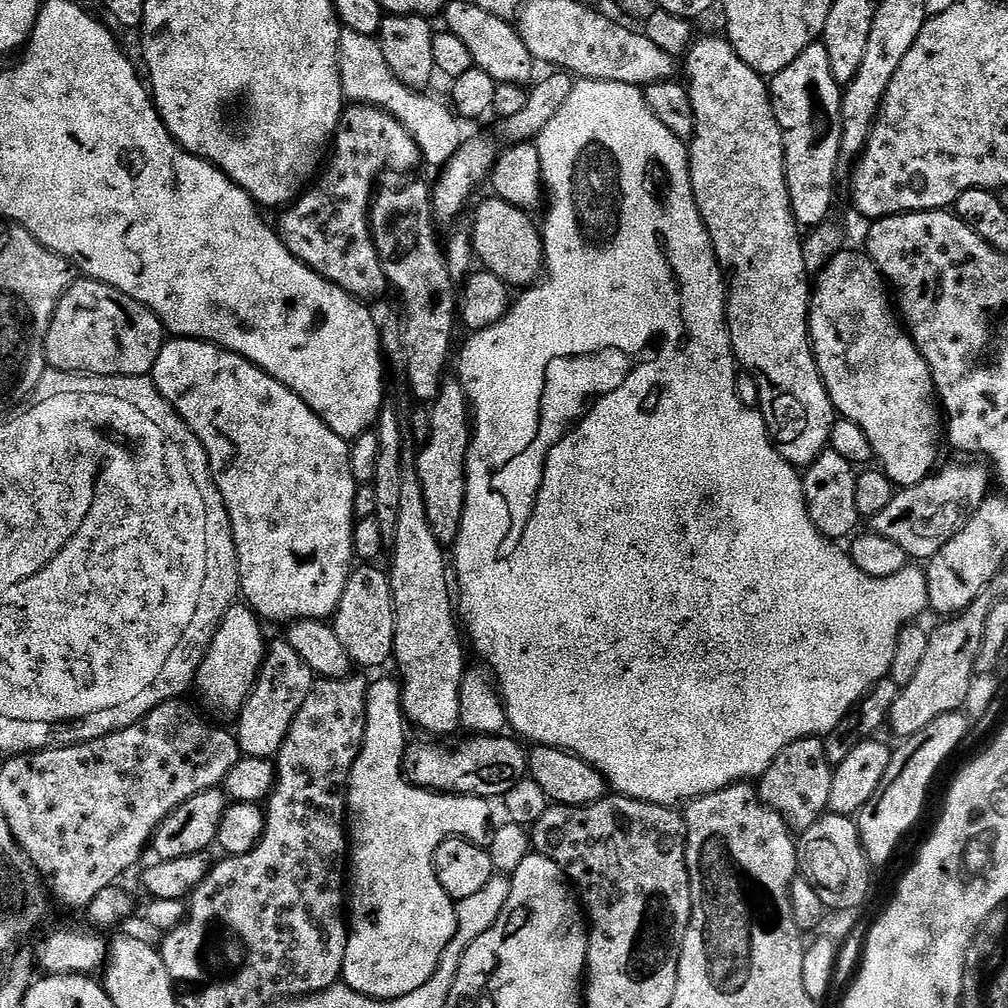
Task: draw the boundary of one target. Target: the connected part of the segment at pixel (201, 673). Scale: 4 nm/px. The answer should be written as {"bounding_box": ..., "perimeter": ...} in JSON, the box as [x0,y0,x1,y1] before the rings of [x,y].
{"bounding_box":[194,602,266,717],"perimeter":[[[237,602],[225,612],[217,627],[212,641],[209,642],[208,650],[204,655],[200,668],[196,672],[194,681],[194,691],[200,695],[200,700],[212,712],[217,712],[220,716],[235,717],[242,710],[246,698],[252,692],[252,687],[256,685],[256,678],[260,674],[260,667],[264,664],[264,654],[266,651],[266,639],[262,629],[262,621],[247,604]]]}

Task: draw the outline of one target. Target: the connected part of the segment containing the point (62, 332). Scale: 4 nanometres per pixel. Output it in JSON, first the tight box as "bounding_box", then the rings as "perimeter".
{"bounding_box":[44,279,166,376],"perimeter":[[[77,279],[64,291],[44,339],[44,358],[60,372],[148,376],[166,343],[166,329],[142,302],[101,280]]]}

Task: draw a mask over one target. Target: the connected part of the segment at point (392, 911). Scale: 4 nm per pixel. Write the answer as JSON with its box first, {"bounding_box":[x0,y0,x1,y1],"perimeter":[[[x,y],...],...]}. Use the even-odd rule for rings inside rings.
{"bounding_box":[343,679,493,1000],"perimeter":[[[395,679],[372,680],[368,686],[368,701],[366,702],[366,734],[356,754],[356,761],[348,779],[348,799],[346,801],[346,820],[350,825],[350,923],[348,924],[348,941],[346,942],[346,958],[344,959],[343,983],[353,988],[358,994],[369,996],[375,1000],[397,1000],[406,994],[414,994],[418,986],[426,986],[440,965],[446,946],[450,946],[450,938],[456,933],[457,901],[442,890],[442,882],[438,882],[436,867],[432,864],[432,855],[438,850],[442,841],[449,839],[450,834],[472,834],[468,832],[484,832],[493,829],[492,808],[484,798],[457,798],[446,792],[434,792],[426,788],[418,788],[406,775],[406,739],[404,740],[404,706],[402,703],[402,688]]]}

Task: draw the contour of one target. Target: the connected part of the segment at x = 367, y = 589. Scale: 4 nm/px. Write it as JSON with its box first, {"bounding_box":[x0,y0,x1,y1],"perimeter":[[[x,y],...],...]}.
{"bounding_box":[334,566,396,668],"perimeter":[[[360,566],[353,571],[346,582],[346,590],[342,590],[342,598],[336,607],[334,617],[334,627],[338,634],[338,642],[342,642],[342,646],[346,646],[346,650],[350,654],[353,665],[364,668],[376,668],[379,664],[384,664],[393,659],[394,653],[394,634],[396,633],[396,611],[394,610],[394,602],[392,601],[392,581],[389,573],[384,572],[380,566]]]}

